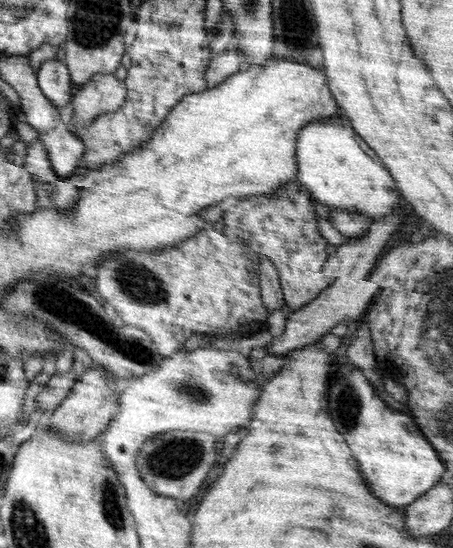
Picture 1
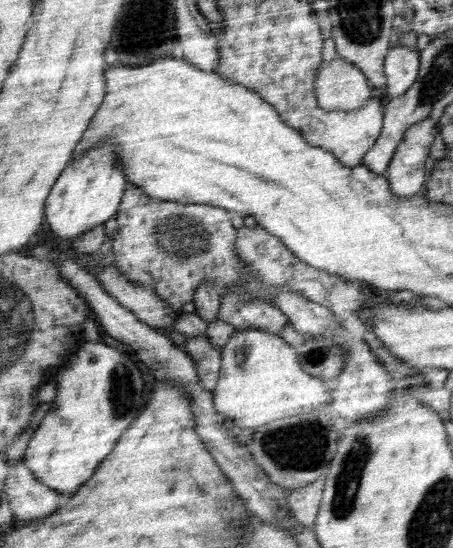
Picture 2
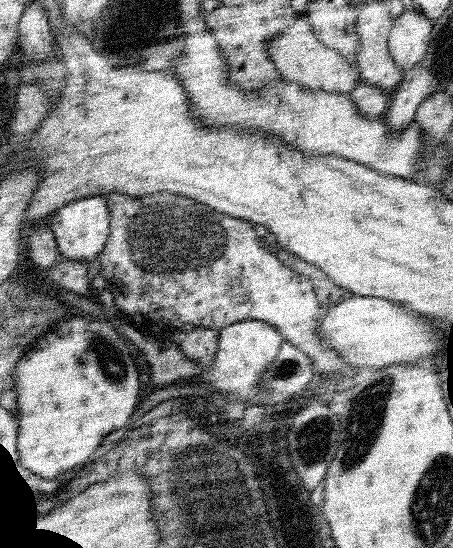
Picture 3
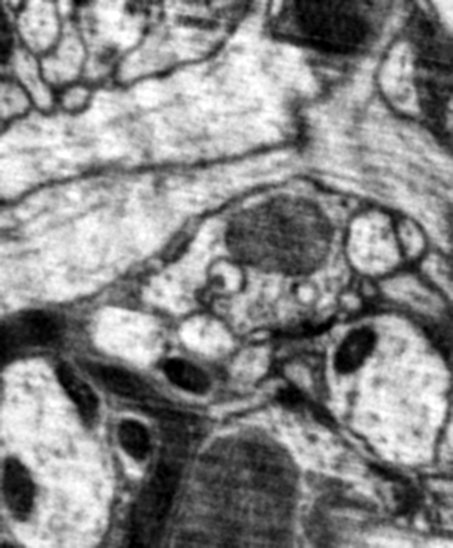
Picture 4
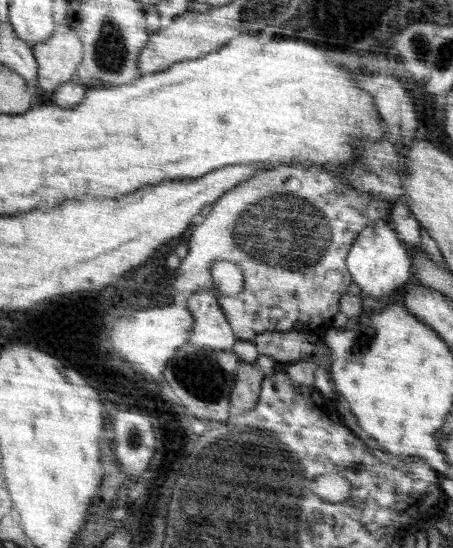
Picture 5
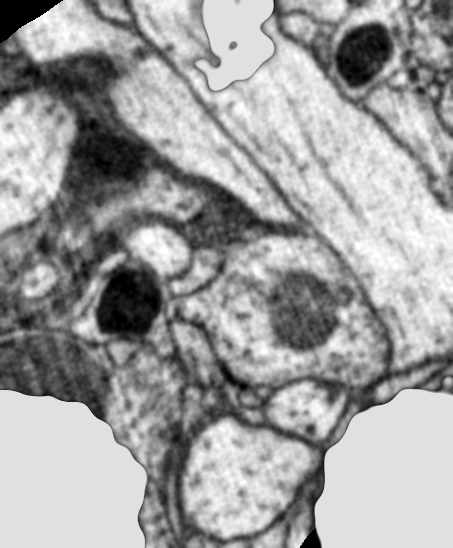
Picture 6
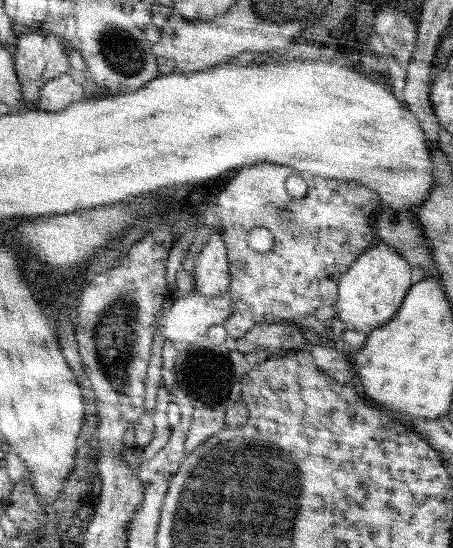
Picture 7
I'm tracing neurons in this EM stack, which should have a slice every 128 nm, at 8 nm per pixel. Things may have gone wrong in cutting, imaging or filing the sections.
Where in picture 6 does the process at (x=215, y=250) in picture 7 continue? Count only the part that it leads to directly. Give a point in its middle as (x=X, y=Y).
(x=205, y=265)

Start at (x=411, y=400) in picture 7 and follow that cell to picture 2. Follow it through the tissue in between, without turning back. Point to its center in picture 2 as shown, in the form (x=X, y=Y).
(x=99, y=393)

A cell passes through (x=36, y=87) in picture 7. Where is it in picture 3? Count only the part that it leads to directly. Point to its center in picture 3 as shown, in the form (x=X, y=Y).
(x=374, y=66)

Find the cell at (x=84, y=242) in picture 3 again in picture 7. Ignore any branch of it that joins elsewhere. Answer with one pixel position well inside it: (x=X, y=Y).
(x=369, y=295)

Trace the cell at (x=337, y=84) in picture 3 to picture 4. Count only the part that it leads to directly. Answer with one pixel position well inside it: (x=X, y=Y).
(x=163, y=48)

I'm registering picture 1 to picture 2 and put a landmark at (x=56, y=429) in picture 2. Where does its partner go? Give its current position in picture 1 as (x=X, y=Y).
(x=412, y=435)

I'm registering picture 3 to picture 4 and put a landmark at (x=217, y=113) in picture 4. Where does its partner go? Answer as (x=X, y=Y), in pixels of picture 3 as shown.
(x=235, y=113)

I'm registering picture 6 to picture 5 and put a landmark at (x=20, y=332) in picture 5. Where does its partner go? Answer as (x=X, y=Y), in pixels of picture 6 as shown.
(x=63, y=118)

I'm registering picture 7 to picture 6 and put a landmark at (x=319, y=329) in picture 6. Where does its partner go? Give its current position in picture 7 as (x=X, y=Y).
(x=313, y=224)

